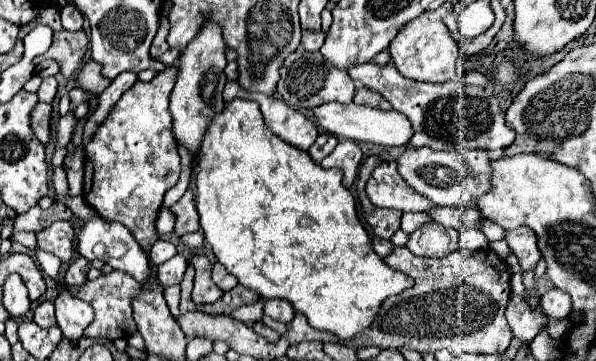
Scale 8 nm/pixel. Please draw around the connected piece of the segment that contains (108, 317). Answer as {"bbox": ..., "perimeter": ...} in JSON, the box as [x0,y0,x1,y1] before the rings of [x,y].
{"bbox":[67,271,141,339],"perimeter":[[[113,271],[109,275],[101,275],[99,279],[95,281],[85,281],[83,285],[79,287],[73,287],[73,285],[67,285],[67,289],[83,299],[85,303],[89,303],[95,311],[95,317],[93,321],[89,323],[89,327],[85,329],[85,335],[91,337],[91,339],[119,339],[119,337],[127,337],[131,333],[137,331],[137,325],[133,321],[133,311],[131,311],[131,299],[137,297],[137,293],[141,291],[141,285],[129,275],[129,273],[123,273],[123,271]]]}

